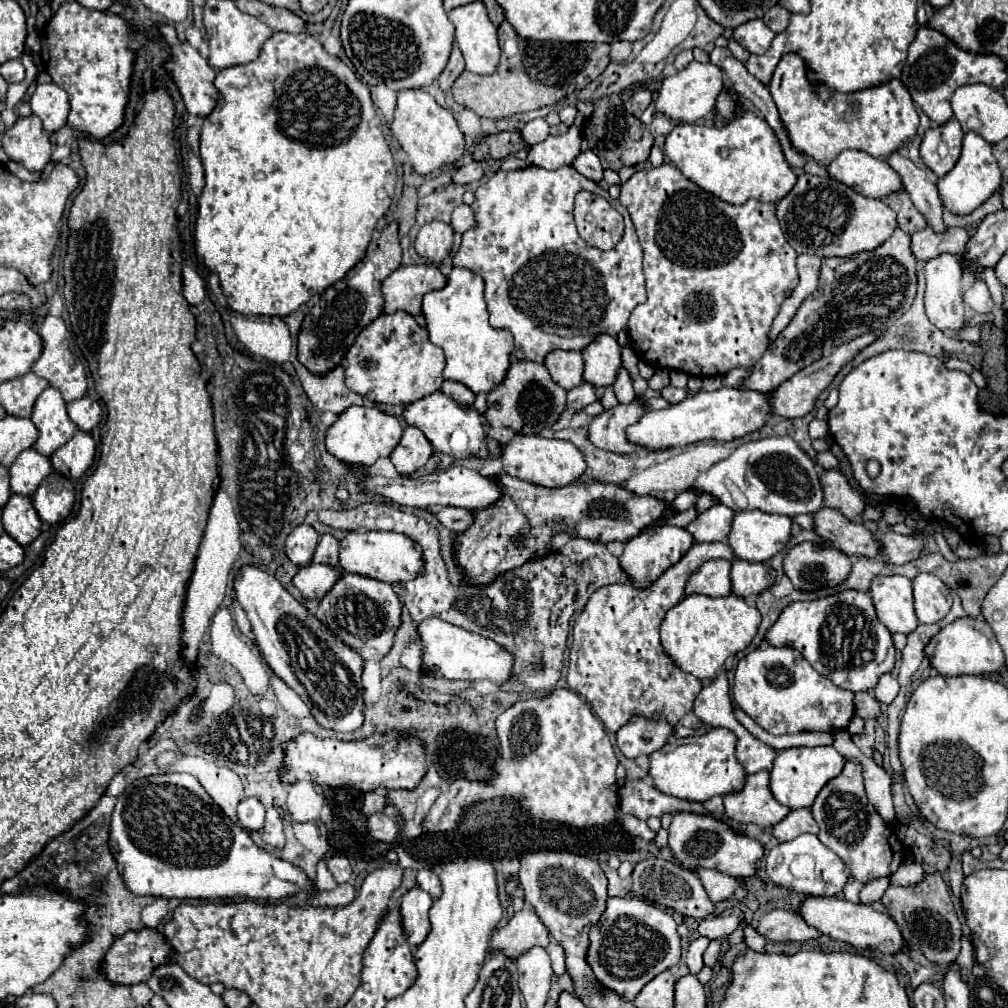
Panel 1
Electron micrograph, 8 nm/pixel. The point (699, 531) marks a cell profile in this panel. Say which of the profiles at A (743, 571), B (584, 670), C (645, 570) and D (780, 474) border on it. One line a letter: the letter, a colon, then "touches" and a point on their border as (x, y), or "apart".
A: apart
B: touches (710, 541)
C: touches (691, 534)
D: touches (727, 506)

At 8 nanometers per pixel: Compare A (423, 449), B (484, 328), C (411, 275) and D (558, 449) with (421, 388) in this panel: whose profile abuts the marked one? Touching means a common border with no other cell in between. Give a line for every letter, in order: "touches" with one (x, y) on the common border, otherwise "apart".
A: apart
B: touches (441, 349)
C: touches (400, 310)
D: apart

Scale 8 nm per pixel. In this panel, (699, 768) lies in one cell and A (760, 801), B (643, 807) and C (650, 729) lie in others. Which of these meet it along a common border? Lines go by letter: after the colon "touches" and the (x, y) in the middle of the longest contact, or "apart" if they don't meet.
A: touches (738, 789)
B: touches (672, 795)
C: touches (662, 747)

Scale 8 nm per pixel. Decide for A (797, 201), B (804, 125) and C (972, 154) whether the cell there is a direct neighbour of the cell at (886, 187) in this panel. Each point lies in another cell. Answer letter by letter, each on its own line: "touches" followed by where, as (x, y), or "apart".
A: touches (854, 189)
B: touches (860, 150)
C: apart

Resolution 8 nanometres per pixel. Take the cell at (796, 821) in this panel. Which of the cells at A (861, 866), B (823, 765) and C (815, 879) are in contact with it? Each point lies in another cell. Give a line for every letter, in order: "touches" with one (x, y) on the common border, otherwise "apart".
A: touches (815, 820)
B: touches (800, 807)
C: touches (797, 836)

